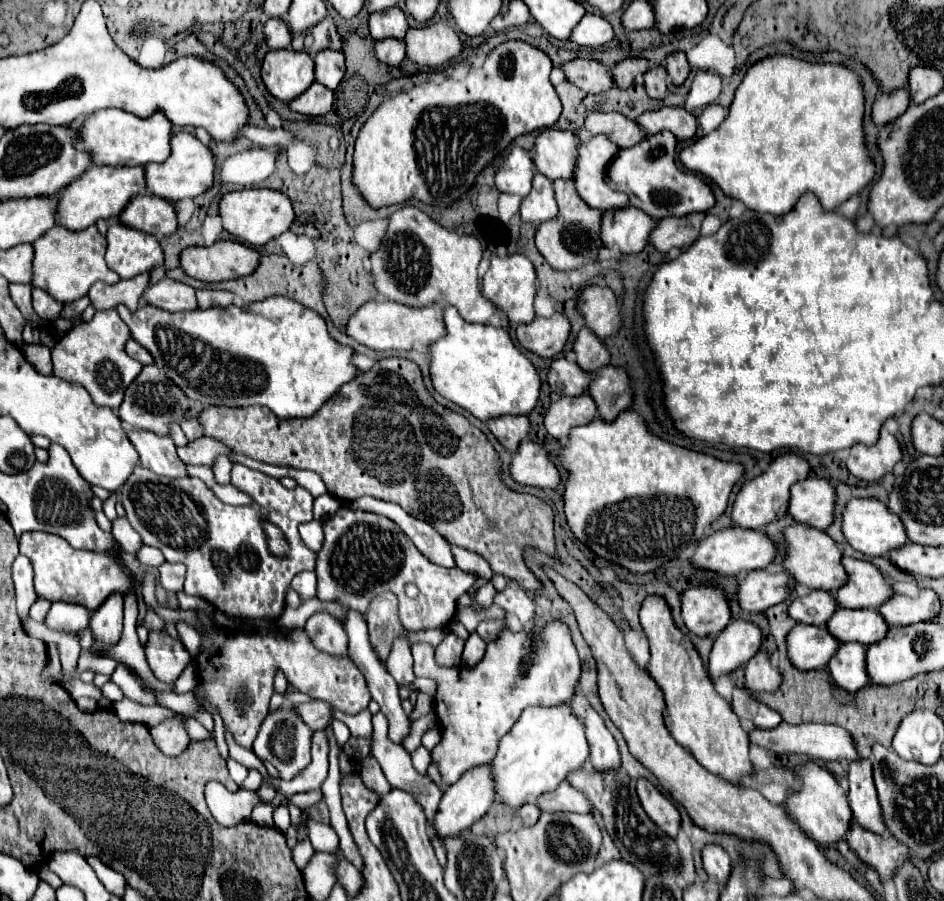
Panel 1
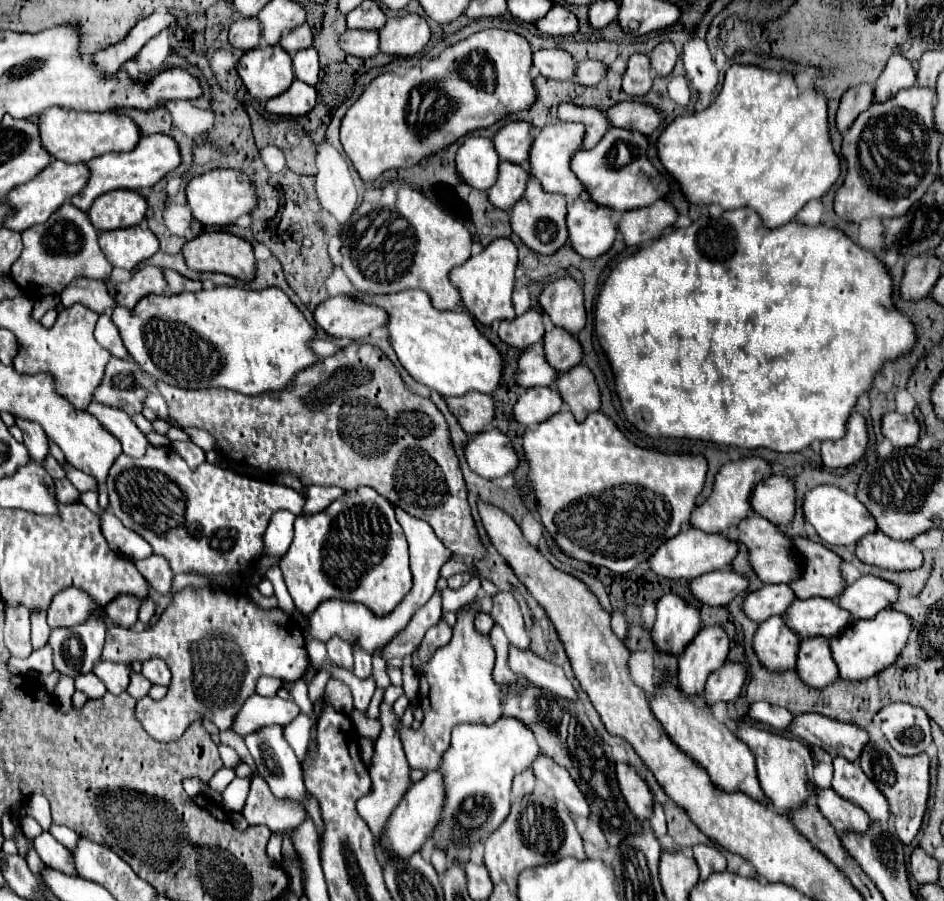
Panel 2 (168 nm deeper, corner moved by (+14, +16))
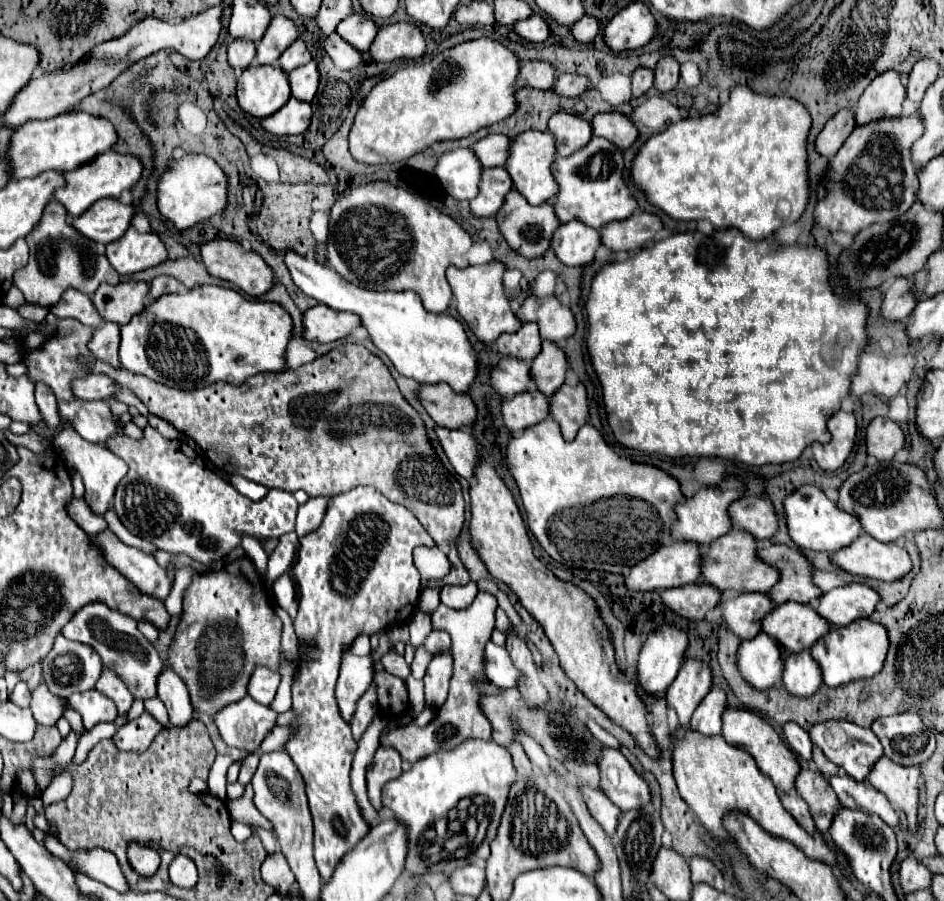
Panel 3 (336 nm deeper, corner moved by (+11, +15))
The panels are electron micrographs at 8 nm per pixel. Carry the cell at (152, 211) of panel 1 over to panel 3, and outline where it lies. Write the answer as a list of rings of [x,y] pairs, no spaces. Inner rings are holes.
[[[101,199],[91,205],[81,217],[73,221],[73,227],[91,241],[97,243],[111,243],[125,235],[131,227],[131,219],[135,215],[133,205],[123,205],[117,199]]]

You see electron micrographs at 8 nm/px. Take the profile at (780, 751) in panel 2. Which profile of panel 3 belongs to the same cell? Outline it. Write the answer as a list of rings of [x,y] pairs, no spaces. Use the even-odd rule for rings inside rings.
[[[727,709],[723,713],[723,737],[729,745],[747,749],[755,757],[759,771],[775,783],[779,793],[791,793],[795,789],[795,779],[801,771],[799,759],[789,749],[789,745],[785,745],[785,741],[775,733],[775,729],[767,725],[759,715],[751,713],[749,709]]]

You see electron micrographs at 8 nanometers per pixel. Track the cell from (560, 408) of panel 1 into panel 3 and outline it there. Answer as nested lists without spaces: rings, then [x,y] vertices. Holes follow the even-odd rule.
[[[539,389],[525,391],[503,403],[503,421],[513,433],[517,433],[545,421],[549,417],[549,409],[551,405],[545,393]]]

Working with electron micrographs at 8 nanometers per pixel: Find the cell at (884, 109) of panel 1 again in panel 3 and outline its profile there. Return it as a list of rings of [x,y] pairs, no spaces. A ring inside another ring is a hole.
[[[841,109],[839,113],[835,113],[827,121],[823,131],[815,139],[817,151],[821,155],[825,155],[825,157],[833,157],[841,149],[841,145],[845,143],[845,139],[849,137],[849,133],[853,129],[855,129],[855,113],[853,113],[853,109]]]

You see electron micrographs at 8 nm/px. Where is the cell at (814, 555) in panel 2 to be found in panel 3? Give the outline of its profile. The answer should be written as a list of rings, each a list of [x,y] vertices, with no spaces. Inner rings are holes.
[[[761,541],[759,557],[769,561],[771,565],[777,565],[781,571],[781,581],[769,591],[771,599],[777,605],[787,601],[815,605],[815,601],[821,599],[823,591],[813,583],[815,569],[799,549],[787,545],[773,545],[771,541]]]

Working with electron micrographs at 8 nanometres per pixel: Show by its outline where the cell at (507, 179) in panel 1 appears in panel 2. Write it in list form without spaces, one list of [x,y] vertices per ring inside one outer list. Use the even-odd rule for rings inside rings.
[[[470,136],[456,152],[458,176],[476,190],[488,190],[498,176],[498,154],[490,138]]]

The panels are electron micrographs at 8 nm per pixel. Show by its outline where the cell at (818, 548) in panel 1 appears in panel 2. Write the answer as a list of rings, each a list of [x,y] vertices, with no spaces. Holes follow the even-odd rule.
[[[752,514],[744,520],[740,520],[736,542],[746,546],[748,562],[750,562],[752,570],[756,572],[756,576],[764,584],[788,584],[792,580],[798,580],[798,576],[800,576],[800,558],[794,556],[792,540],[778,526],[770,524],[762,516]]]

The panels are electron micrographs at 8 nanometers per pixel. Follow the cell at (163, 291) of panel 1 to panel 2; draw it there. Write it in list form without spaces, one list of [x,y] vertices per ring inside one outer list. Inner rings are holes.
[[[146,266],[140,268],[132,274],[128,282],[114,284],[110,288],[110,294],[118,306],[124,306],[132,310],[138,300],[142,300],[148,294],[162,294],[166,292],[166,280],[162,276],[162,270],[156,266]]]

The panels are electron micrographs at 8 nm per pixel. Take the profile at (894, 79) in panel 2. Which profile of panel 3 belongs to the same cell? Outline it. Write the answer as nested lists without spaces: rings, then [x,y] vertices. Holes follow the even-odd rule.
[[[889,69],[877,75],[857,103],[857,125],[865,125],[869,121],[875,121],[877,117],[897,117],[901,113],[905,93],[907,89],[901,83],[901,75],[897,71]]]

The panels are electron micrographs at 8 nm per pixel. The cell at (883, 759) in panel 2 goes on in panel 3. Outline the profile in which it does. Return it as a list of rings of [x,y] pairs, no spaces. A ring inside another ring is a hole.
[[[881,757],[867,781],[879,789],[893,805],[897,805],[907,817],[907,831],[917,833],[917,807],[919,807],[919,783],[921,767],[903,767],[895,765],[889,757]]]

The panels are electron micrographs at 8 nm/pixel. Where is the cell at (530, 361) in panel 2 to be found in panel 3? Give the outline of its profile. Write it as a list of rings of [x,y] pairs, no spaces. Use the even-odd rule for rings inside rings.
[[[515,357],[501,359],[499,365],[491,373],[491,385],[503,397],[513,397],[521,391],[527,391],[531,383],[533,383],[531,365],[527,361],[515,359]]]

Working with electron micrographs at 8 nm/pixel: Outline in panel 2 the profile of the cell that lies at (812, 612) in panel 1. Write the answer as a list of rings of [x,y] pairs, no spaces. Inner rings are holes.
[[[764,584],[760,590],[750,592],[742,600],[742,612],[756,624],[762,624],[770,616],[780,616],[796,600],[794,592],[786,584]]]

